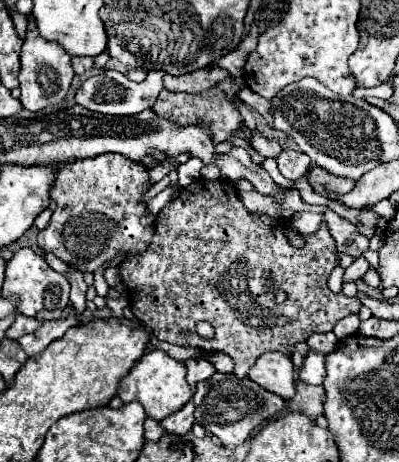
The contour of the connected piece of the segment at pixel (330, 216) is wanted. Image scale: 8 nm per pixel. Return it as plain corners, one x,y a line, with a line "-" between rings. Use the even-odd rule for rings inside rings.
331,208
323,216
325,216
325,224
329,226
331,236
337,242
337,250
341,254
347,254
351,258
359,258
367,250
369,240
365,236
359,236
359,232
355,232
355,224
337,216

